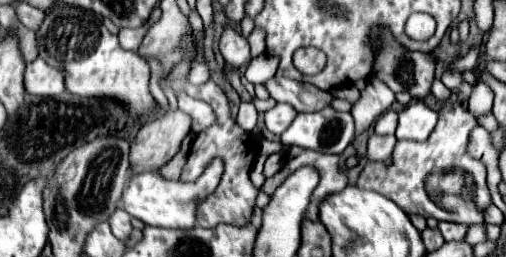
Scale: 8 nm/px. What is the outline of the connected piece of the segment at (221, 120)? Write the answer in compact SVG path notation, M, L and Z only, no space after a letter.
M184 77L184 79L178 79L178 81L172 81L172 87L174 87L174 91L186 91L190 97L210 103L214 113L216 113L216 123L196 135L196 139L190 147L190 153L188 153L188 163L186 163L180 179L182 181L198 179L198 175L204 171L204 167L208 163L208 155L222 155L222 159L226 163L226 171L224 171L216 191L212 195L208 195L204 201L200 201L198 211L196 211L196 223L200 227L216 227L218 223L230 223L230 225L236 225L236 227L246 227L246 223L250 223L252 207L254 207L256 193L258 193L258 189L250 183L248 173L250 173L252 163L256 161L256 155L258 155L258 149L260 149L260 139L254 133L248 133L248 131L244 131L236 125L236 121L230 117L228 99L216 83L208 81L204 85L188 85L186 77Z

